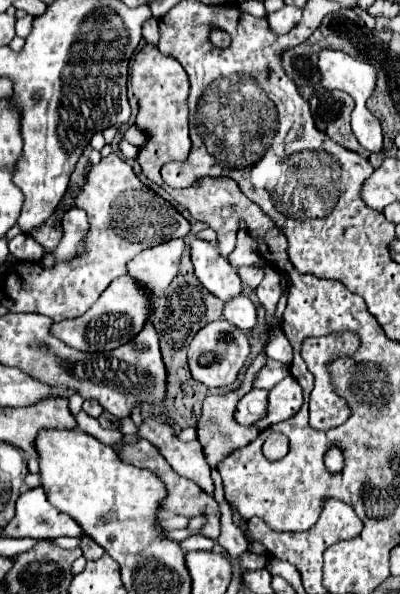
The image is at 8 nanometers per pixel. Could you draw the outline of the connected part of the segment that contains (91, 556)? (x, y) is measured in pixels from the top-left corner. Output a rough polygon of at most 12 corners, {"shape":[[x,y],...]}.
{"shape":[[81,538],[79,548],[87,560],[105,554],[93,538]]}

